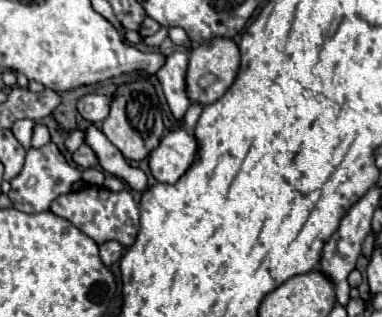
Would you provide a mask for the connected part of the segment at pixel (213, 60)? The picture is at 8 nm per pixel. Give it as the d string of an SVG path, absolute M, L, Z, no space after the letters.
M217 37L199 45L197 49L191 51L191 57L189 57L189 69L187 69L189 99L201 105L215 103L233 85L237 71L239 71L239 47L233 39Z

